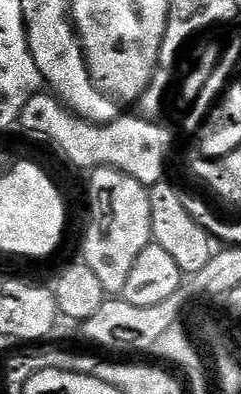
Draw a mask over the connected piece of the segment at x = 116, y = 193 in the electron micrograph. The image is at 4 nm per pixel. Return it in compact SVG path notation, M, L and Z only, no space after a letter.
M97 168L90 173L91 189L87 196L91 199L91 221L83 236L82 263L97 274L104 293L122 293L129 279L129 270L137 262L141 250L153 243L151 236L151 196L148 185L129 178L116 168Z

